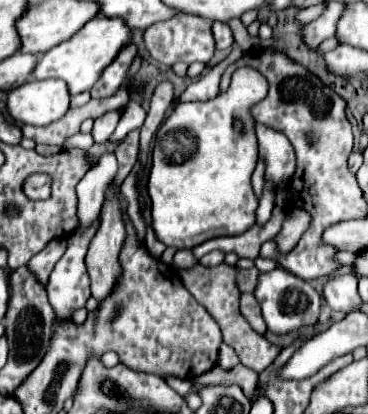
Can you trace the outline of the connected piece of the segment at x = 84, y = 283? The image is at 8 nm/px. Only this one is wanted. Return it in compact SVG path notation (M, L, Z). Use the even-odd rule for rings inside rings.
M100 214L87 227L75 231L75 235L69 235L67 237L67 251L65 255L59 259L59 263L55 265L53 273L51 273L51 279L49 279L49 285L47 285L47 295L49 295L49 301L57 313L57 319L71 319L71 313L79 307L85 307L85 301L91 297L91 291L89 291L89 275L87 275L87 269L85 269L85 253L89 249L89 243L93 239L93 235L97 233L97 227L100 223Z

